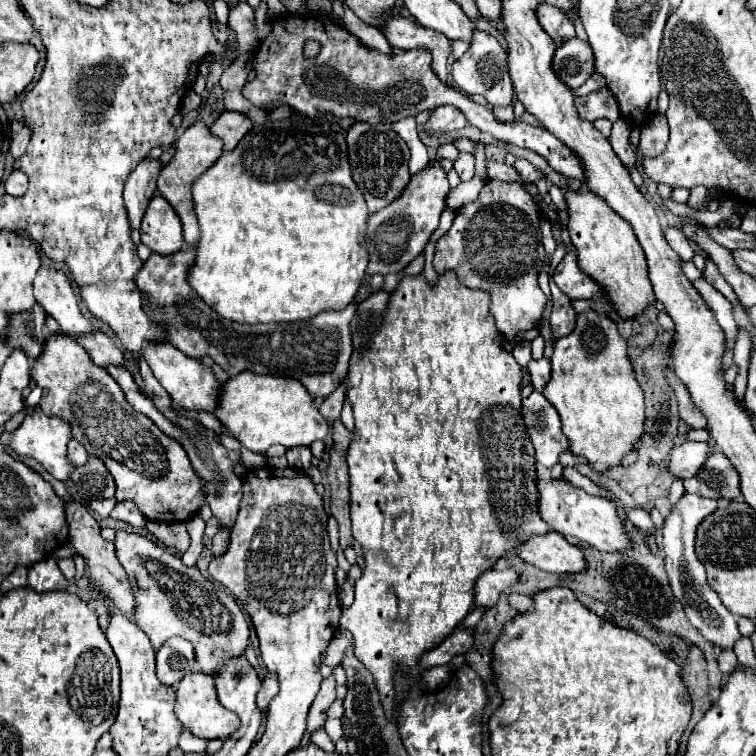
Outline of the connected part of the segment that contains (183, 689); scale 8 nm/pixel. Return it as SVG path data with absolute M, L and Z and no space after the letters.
M189 673L181 679L179 689L177 689L177 705L175 705L175 715L183 723L185 729L189 729L193 735L199 739L211 741L211 739L225 739L239 727L239 719L235 713L229 709L221 707L217 699L217 691L213 685L213 677L205 673Z

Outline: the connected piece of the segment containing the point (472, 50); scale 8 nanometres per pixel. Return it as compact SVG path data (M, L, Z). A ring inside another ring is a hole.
M475 29L473 39L471 39L471 47L467 49L467 53L457 59L451 65L451 75L457 83L457 87L467 93L467 95L483 95L493 107L507 107L513 105L513 81L509 77L509 65L507 65L507 49L501 45L501 41L497 37L493 37L487 31L479 31Z

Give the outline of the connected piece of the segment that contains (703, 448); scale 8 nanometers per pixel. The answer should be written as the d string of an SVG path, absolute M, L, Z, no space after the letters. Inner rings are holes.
M685 441L679 447L673 447L671 451L671 459L669 459L669 469L675 477L679 479L687 479L699 473L699 469L703 467L705 459L711 453L713 443L697 443L697 441Z

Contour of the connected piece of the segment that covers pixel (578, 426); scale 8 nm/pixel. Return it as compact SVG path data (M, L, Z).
M589 311L579 317L577 327L569 337L561 337L555 341L553 349L553 373L543 395L561 417L561 429L569 441L571 455L585 459L595 471L605 473L607 469L621 465L623 455L633 451L635 443L643 435L645 425L643 391L635 379L635 371L627 357L625 339L619 335L617 325L609 317L599 317L597 313Z

